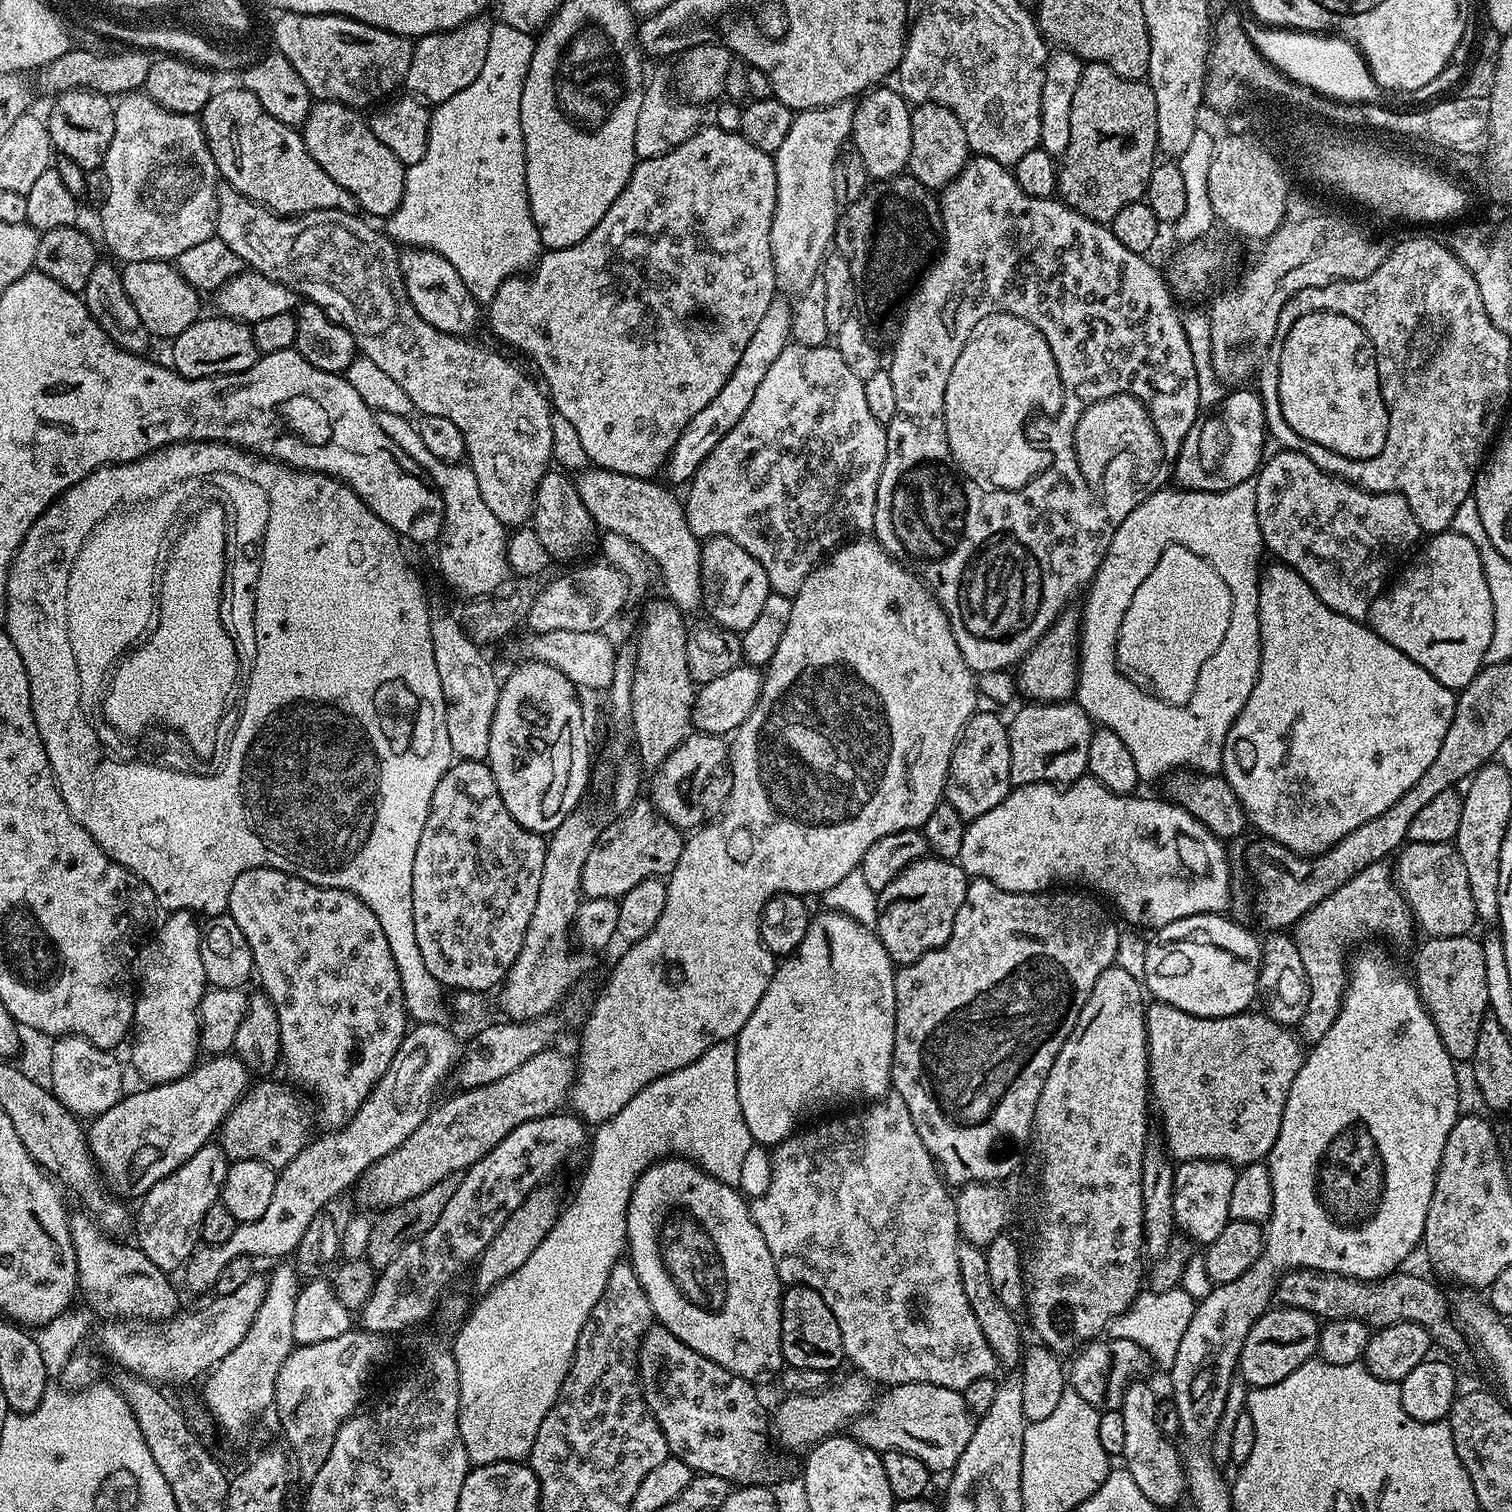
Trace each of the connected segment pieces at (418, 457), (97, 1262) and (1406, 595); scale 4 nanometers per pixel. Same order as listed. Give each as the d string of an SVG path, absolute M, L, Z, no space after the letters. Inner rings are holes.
M379 412L376 421L386 432L386 436L402 449L405 456L422 469L438 489L438 495L444 503L444 527L441 537L438 562L445 578L466 598L490 595L501 589L510 576L507 558L506 526L490 510L482 499L478 489L477 476L466 464L444 463L434 457L422 443L419 431L408 416Z
M87 1214L73 1215L68 1221L70 1238L76 1255L76 1278L78 1281L78 1292L83 1303L97 1317L105 1316L103 1319L108 1322L116 1322L121 1318L143 1318L148 1322L167 1322L181 1311L180 1300L172 1289L172 1284L167 1275L158 1270L150 1261L141 1255L134 1254L133 1247L129 1244L115 1244L115 1239L107 1235L98 1234L95 1220Z
M1449 530L1429 535L1427 539L1423 541L1424 549L1422 544L1411 557L1412 565L1374 598L1367 623L1372 631L1390 642L1390 646L1402 650L1406 658L1418 662L1418 666L1442 682L1442 686L1459 690L1470 686L1472 679L1485 667L1486 646L1490 646L1490 638L1494 638L1494 602L1490 602L1482 558L1470 538Z

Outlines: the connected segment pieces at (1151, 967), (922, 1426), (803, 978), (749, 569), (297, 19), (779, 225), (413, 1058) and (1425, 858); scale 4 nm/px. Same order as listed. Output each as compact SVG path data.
M1224 914L1187 916L1170 922L1165 928L1155 929L1145 950L1146 964L1142 984L1147 995L1153 1001L1169 1004L1195 1016L1233 1016L1249 1011L1257 999L1262 945L1261 937L1256 937L1252 930Z
M898 1384L887 1389L884 1397L877 1399L868 1411L864 1412L850 1425L852 1439L873 1448L881 1454L886 1452L905 1452L914 1454L933 1473L947 1473L962 1457L963 1450L970 1442L974 1427L972 1411L966 1406L963 1391L933 1384Z
M823 910L811 917L806 930L806 938L797 946L795 952L785 956L776 965L776 972L762 994L762 1002L754 1006L754 1014L746 1018L746 1026L736 1035L736 1077L738 1078L738 1106L742 1106L742 1118L746 1118L746 1130L750 1130L757 1145L775 1146L788 1139L797 1131L799 1120L807 1116L816 1116L827 1108L836 1108L839 1104L848 1104L851 1100L875 1102L890 1092L892 1082L892 1055L894 1054L894 1034L896 1033L896 974L897 969L882 943L879 935L869 925L859 924L845 912Z
M713 536L703 541L700 568L703 601L712 611L711 623L729 633L744 632L746 626L751 626L754 618L758 618L766 603L770 591L766 570L728 536Z
M280 12L277 17L272 24L275 51L282 53L286 62L290 62L294 70L298 70L298 78L306 82L308 91L317 101L333 100L345 104L347 108L364 110L367 104L372 104L375 100L383 101L391 97L393 95L391 92L403 85L404 76L410 70L412 57L413 41L409 37L363 24L360 20L351 20L349 16Z
M844 100L840 104L831 104L825 108L806 108L797 111L792 117L790 132L782 141L782 146L774 153L776 161L776 209L774 222L770 230L772 257L776 282L781 289L791 294L799 294L810 286L810 282L821 271L825 256L829 255L828 243L833 243L836 235L838 205L834 198L834 162L840 149L852 134L852 119L856 113L852 100Z
M441 1023L409 1027L386 1074L382 1074L352 1119L335 1130L325 1131L325 1136L317 1140L315 1137L285 1168L279 1169L266 1214L254 1222L237 1223L234 1234L230 1234L226 1242L197 1247L182 1269L184 1284L190 1291L211 1293L218 1282L218 1274L230 1258L284 1258L287 1252L288 1255L295 1253L298 1242L302 1242L302 1234L306 1234L306 1226L314 1222L314 1214L344 1194L340 1192L347 1188L349 1191L371 1164L402 1146L402 1142L418 1130L437 1099L440 1083L462 1059L462 1044L456 1041L450 1029L444 1027Z
M1405 843L1395 857L1394 879L1404 901L1412 909L1415 923L1429 937L1433 936L1466 936L1473 931L1472 924L1477 923L1474 910L1474 898L1470 898L1470 878L1466 878L1466 866L1462 866L1462 858L1451 843L1423 844Z

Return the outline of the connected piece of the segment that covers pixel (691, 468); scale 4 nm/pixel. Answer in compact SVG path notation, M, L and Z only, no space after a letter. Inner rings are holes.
M774 298L762 316L762 322L758 322L753 337L746 344L738 360L738 366L726 380L726 385L722 386L722 390L702 410L694 414L694 418L687 423L685 430L679 435L678 442L673 446L671 454L665 461L664 474L667 474L674 483L689 483L714 446L741 420L750 406L751 399L754 398L759 383L770 370L771 363L782 354L782 350L790 342L791 332L792 307L789 303L784 304L780 298Z

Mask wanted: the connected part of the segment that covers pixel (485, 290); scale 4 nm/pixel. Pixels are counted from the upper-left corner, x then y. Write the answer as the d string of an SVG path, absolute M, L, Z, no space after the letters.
M503 22L493 23L490 50L486 50L486 63L478 78L466 90L458 90L446 102L435 105L426 152L420 162L406 168L404 197L386 220L386 232L393 241L430 248L446 258L458 270L471 296L480 302L491 300L504 280L527 273L542 255L540 231L528 205L524 135L520 125L522 86L535 45L533 33L514 30L514 26Z

